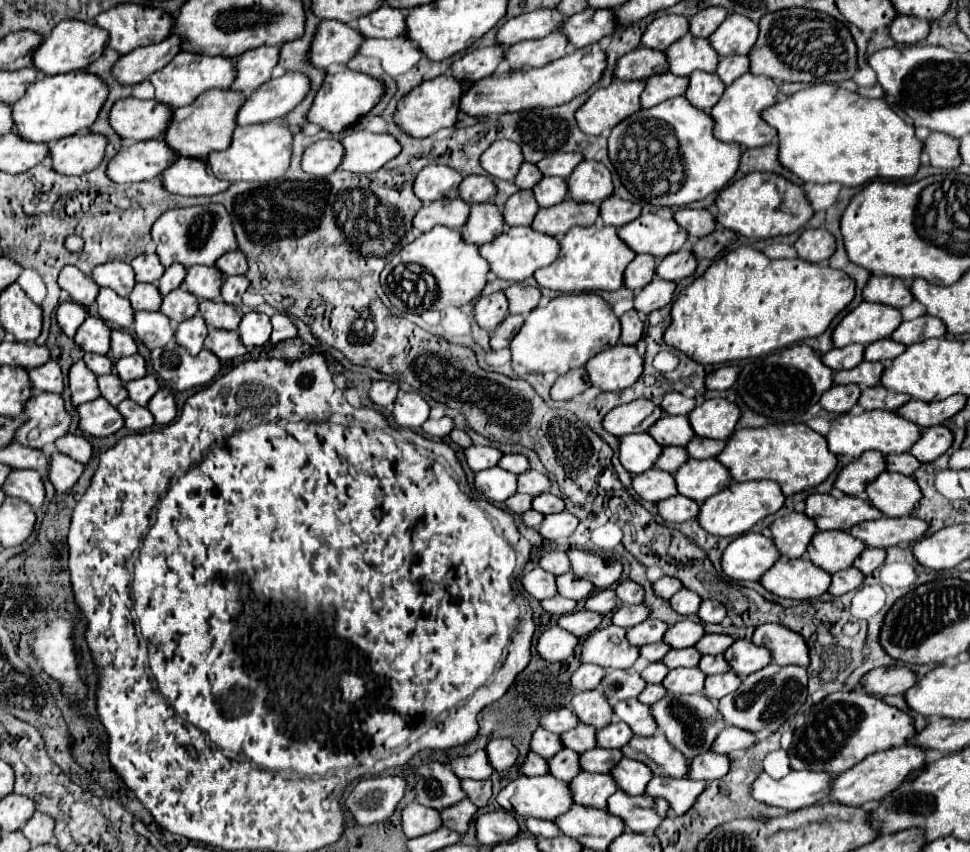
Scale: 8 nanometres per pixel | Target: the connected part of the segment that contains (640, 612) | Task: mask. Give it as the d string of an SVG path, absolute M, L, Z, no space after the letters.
M635 604L635 606L621 606L613 614L613 624L623 626L623 628L633 628L649 618L651 610L645 604Z

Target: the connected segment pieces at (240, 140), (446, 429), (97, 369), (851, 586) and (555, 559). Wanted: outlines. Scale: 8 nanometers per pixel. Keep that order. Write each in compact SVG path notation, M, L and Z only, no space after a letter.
M263 122L263 124L237 126L231 146L221 152L211 152L207 156L207 164L213 170L213 174L219 176L221 180L267 182L281 178L287 172L291 164L291 144L293 144L293 132L285 124Z
M443 416L443 418L439 418L439 420L427 420L421 428L423 428L425 434L429 434L429 436L433 436L433 438L445 438L445 436L449 436L449 432L455 428L455 422L453 422L453 418Z
M85 354L83 356L83 360L85 360L85 364L87 364L87 368L91 370L91 372L95 372L97 376L101 376L101 374L111 374L111 370L113 370L113 362L111 362L111 358L105 354L105 356L101 356L101 354Z
M855 566L845 568L845 570L841 570L841 572L835 572L835 574L833 574L831 588L829 588L829 594L833 594L833 596L843 596L845 592L859 588L863 580L865 580L863 572L859 572Z
M549 552L539 560L539 566L545 568L547 572L553 572L555 576L571 570L571 562L569 562L567 552Z

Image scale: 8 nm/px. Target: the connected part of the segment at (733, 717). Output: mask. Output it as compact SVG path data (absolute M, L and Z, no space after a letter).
M769 664L759 672L753 672L745 678L745 682L723 700L719 700L719 712L727 724L749 730L761 732L765 728L777 730L785 720L789 720L807 698L807 670L803 666L779 666Z

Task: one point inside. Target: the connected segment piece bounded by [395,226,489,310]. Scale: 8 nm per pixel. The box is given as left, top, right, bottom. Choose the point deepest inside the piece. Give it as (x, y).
(461, 274)

